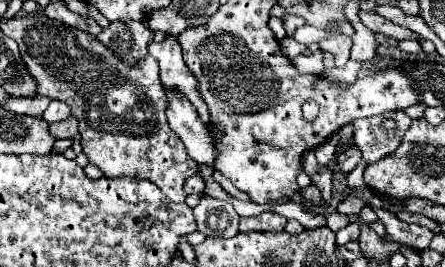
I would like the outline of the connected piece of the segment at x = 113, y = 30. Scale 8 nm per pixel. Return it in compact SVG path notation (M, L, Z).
M115 21L105 27L97 39L111 47L125 63L137 63L147 55L147 43L153 39L151 29L141 21Z

